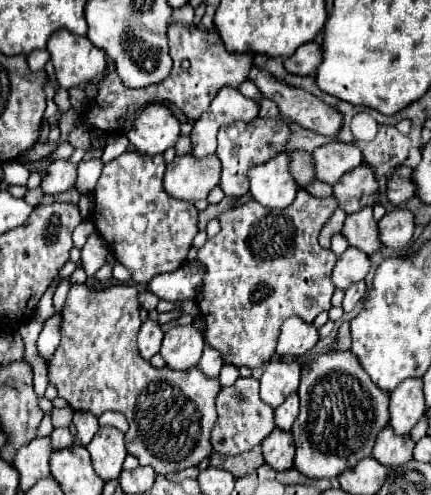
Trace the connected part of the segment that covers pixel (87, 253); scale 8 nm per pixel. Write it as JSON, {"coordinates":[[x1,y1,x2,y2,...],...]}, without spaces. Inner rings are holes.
{"coordinates":[[97,231,93,235,89,235,85,247,81,249,81,267,85,269,85,273,89,277,95,277,95,273,103,267,107,253,109,251,107,251,105,239]]}

